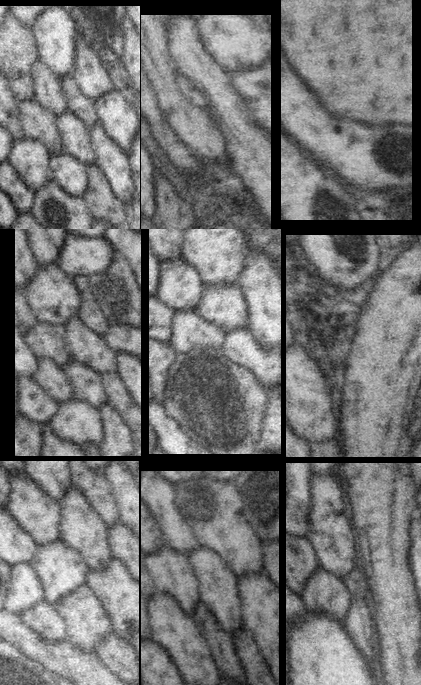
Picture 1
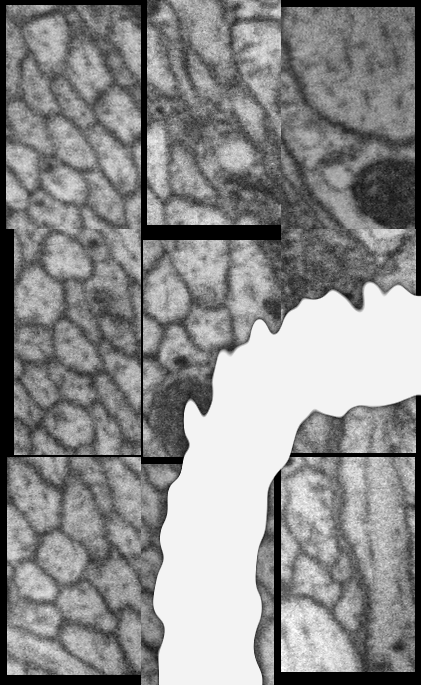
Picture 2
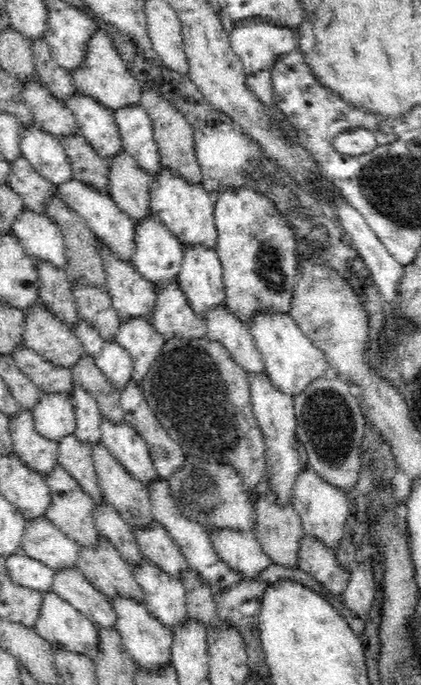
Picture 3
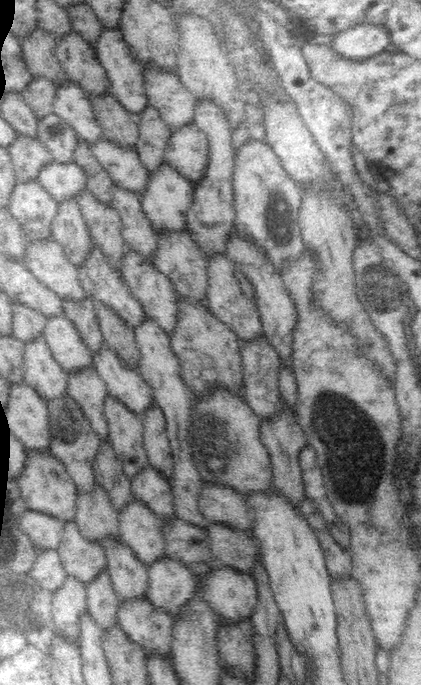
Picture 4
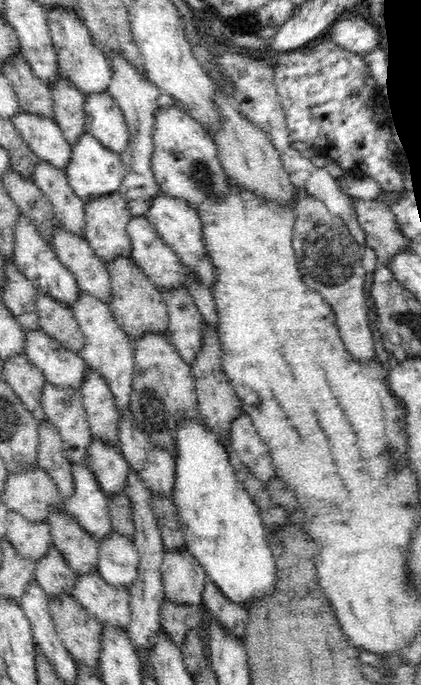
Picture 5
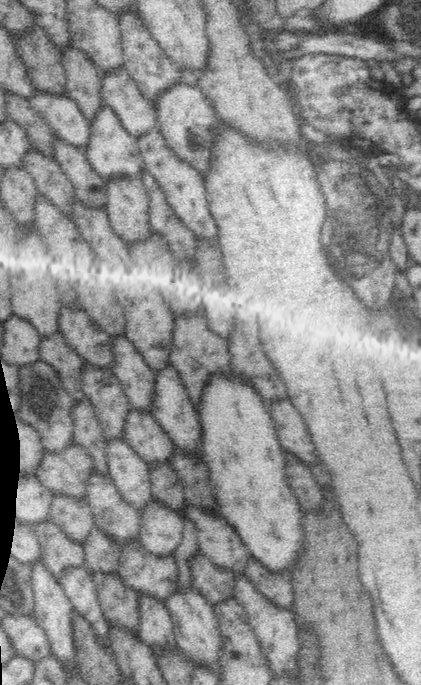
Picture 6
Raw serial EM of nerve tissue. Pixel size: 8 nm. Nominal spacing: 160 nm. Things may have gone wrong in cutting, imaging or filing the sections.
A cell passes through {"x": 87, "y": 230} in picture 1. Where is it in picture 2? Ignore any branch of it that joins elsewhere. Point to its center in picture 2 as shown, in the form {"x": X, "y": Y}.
{"x": 59, "y": 222}

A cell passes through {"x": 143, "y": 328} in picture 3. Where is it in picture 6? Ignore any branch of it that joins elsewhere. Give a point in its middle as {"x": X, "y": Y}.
{"x": 94, "y": 223}

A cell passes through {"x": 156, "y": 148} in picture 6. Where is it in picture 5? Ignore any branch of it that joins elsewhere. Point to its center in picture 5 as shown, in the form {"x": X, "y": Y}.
{"x": 177, "y": 223}

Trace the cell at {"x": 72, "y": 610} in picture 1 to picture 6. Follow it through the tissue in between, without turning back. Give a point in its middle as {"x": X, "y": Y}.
{"x": 75, "y": 517}

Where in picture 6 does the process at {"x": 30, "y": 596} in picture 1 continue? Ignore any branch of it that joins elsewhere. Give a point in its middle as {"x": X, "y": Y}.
{"x": 30, "y": 502}

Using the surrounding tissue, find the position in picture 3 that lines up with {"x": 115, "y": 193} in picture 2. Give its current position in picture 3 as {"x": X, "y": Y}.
{"x": 109, "y": 185}

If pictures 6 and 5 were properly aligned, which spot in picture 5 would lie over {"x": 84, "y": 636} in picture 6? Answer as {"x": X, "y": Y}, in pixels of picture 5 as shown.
{"x": 33, "y": 629}

